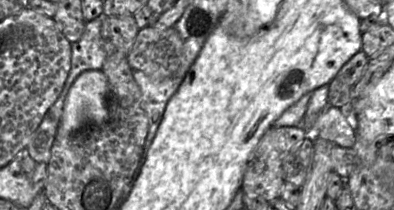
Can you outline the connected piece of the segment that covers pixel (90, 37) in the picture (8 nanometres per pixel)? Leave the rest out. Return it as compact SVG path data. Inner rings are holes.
M102 16L86 22L81 38L71 44L71 68L61 96L66 96L76 78L86 70L101 70L107 58L101 36Z

